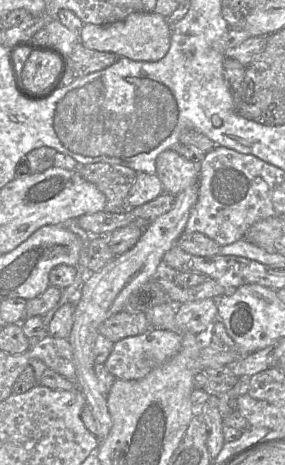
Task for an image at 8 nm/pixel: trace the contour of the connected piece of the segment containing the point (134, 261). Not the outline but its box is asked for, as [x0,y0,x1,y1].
[69,184,198,444]

